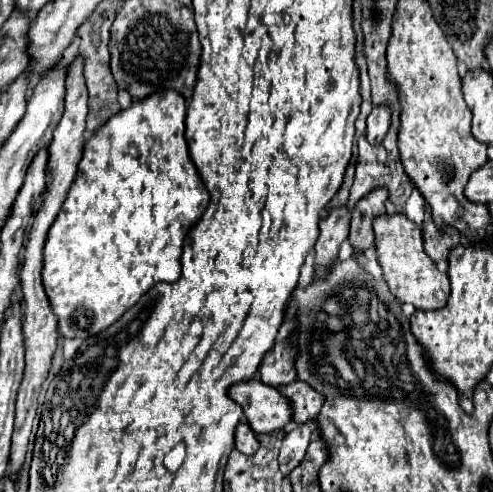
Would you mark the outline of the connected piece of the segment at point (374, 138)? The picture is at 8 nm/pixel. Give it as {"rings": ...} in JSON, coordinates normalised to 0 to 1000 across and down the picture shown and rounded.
{"rings":[[[785,213],[757,217],[753,234],[744,238],[744,283],[753,291],[773,291],[789,254],[793,254],[793,217]]]}

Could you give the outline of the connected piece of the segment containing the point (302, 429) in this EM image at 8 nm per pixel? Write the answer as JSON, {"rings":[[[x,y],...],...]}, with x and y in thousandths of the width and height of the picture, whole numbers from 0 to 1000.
{"rings":[[[598,864],[582,876],[570,904],[570,921],[566,921],[566,949],[574,965],[586,965],[586,957],[606,945],[627,900],[631,900],[627,864]]]}

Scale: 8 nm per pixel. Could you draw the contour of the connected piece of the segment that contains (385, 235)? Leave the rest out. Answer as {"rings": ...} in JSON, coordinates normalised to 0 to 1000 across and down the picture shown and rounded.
{"rings":[[[777,437],[757,449],[761,506],[777,547],[777,563],[793,596],[813,616],[834,616],[842,628],[882,632],[899,628],[911,608],[911,563],[886,547],[858,506],[858,470],[822,437]]]}

